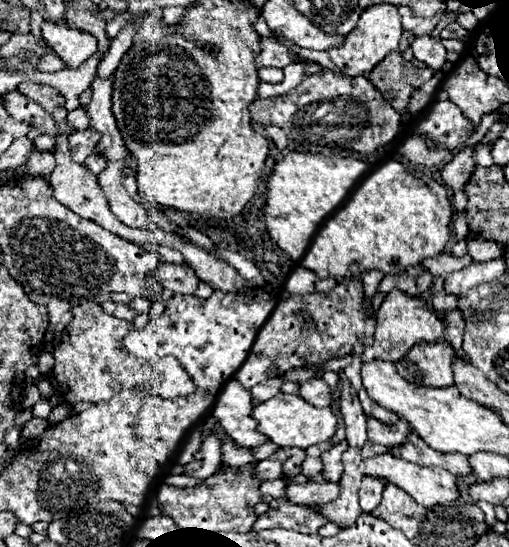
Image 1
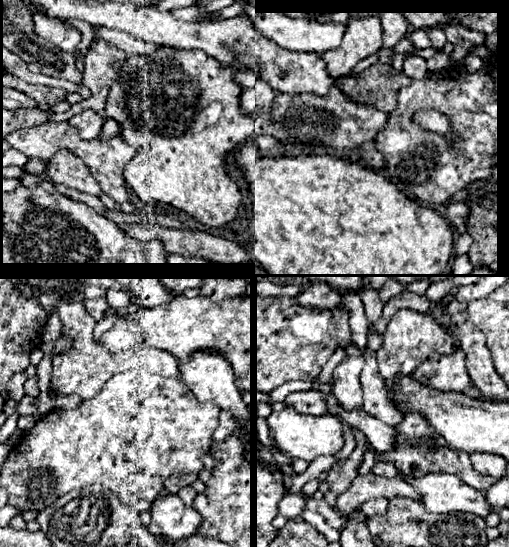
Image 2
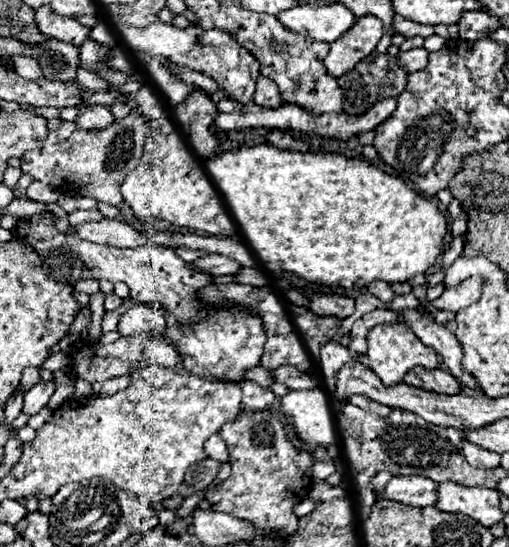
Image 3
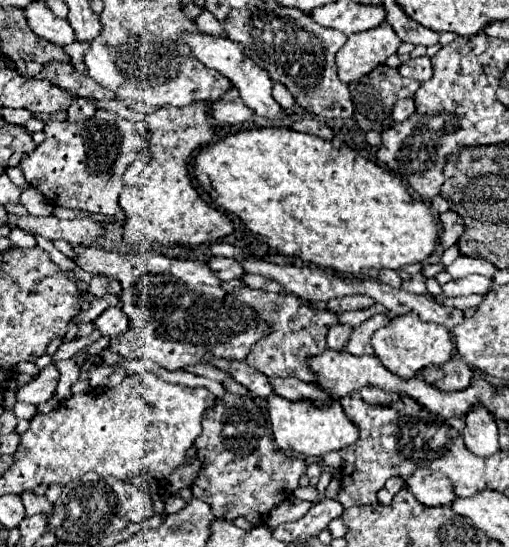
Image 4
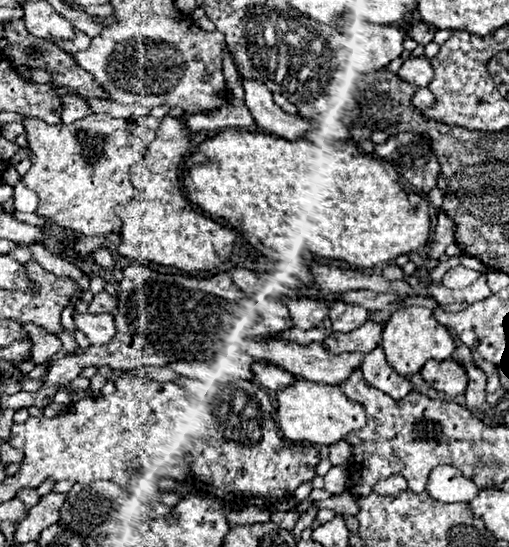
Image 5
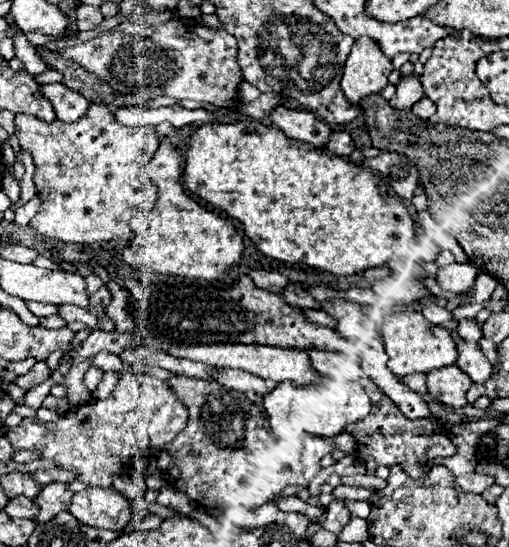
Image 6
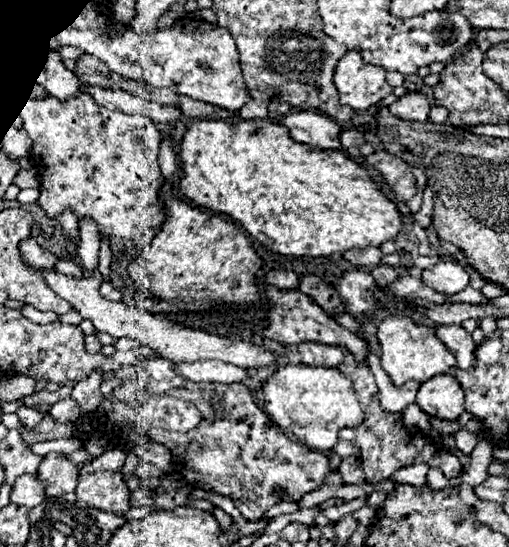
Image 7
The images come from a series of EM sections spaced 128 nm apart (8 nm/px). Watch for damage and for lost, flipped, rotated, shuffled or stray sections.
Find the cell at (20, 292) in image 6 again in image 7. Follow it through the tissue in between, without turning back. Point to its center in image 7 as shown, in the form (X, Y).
(175, 342)

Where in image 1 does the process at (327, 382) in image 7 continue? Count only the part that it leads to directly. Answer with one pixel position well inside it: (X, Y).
(291, 423)

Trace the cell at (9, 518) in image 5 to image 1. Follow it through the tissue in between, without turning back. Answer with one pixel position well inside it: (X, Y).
(0, 526)

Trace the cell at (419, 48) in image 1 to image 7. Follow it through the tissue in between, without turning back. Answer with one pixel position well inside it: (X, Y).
(414, 106)

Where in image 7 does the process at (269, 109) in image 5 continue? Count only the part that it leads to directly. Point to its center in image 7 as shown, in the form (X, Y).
(310, 127)

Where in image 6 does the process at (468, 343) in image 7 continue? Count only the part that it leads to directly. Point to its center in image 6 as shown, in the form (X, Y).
(471, 359)

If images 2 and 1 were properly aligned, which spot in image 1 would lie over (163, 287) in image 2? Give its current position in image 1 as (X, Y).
(177, 287)

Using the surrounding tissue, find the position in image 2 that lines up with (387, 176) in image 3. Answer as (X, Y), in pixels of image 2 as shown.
(382, 185)

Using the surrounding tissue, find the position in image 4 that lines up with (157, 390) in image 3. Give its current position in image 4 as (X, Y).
(147, 389)

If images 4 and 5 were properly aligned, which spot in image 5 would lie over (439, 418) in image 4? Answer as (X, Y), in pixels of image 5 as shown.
(442, 411)

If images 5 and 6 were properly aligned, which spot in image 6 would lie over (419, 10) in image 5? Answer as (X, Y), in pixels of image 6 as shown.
(412, 17)

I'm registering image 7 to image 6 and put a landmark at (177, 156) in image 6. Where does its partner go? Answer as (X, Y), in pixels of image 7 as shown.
(178, 161)

